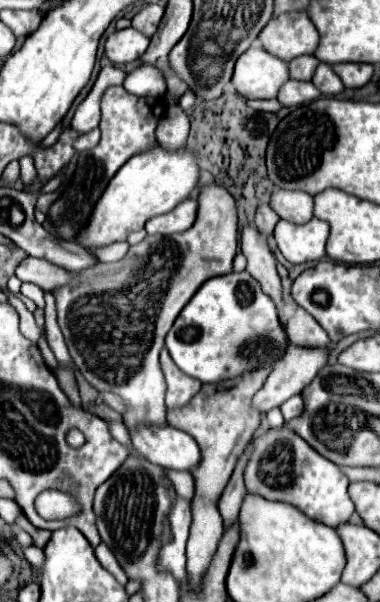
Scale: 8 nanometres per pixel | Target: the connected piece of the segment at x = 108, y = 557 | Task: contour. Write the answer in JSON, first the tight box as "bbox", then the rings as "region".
{"bbox":[94,544,128,584],"region":[[[98,544],[98,546],[94,548],[94,552],[96,552],[98,562],[100,562],[108,572],[112,572],[120,584],[126,584],[126,582],[128,582],[128,576],[124,574],[124,570],[120,568],[116,556],[112,554],[112,550],[110,550],[106,544]]]}

